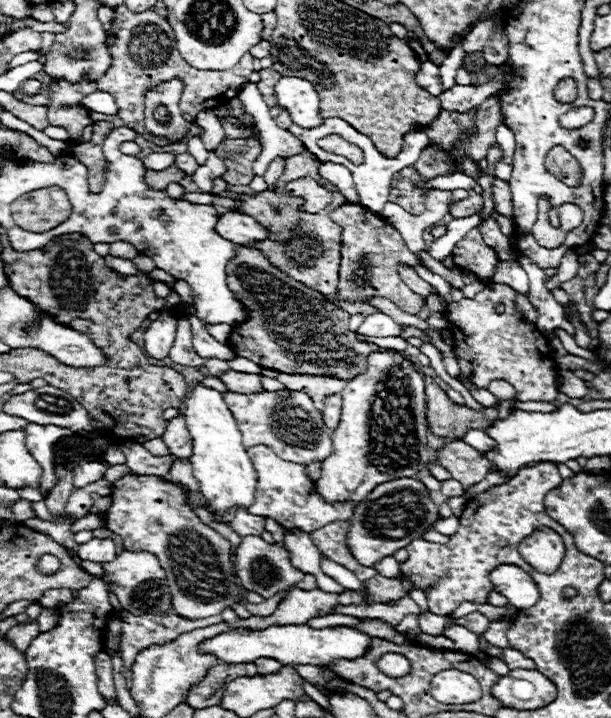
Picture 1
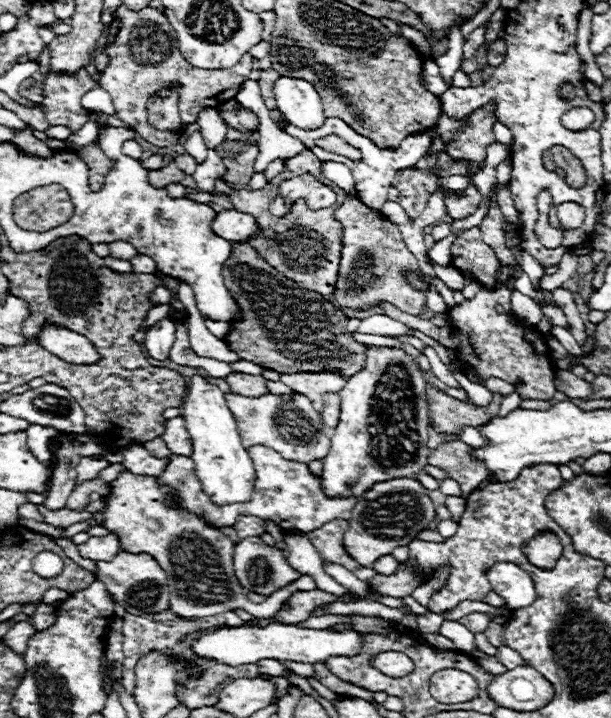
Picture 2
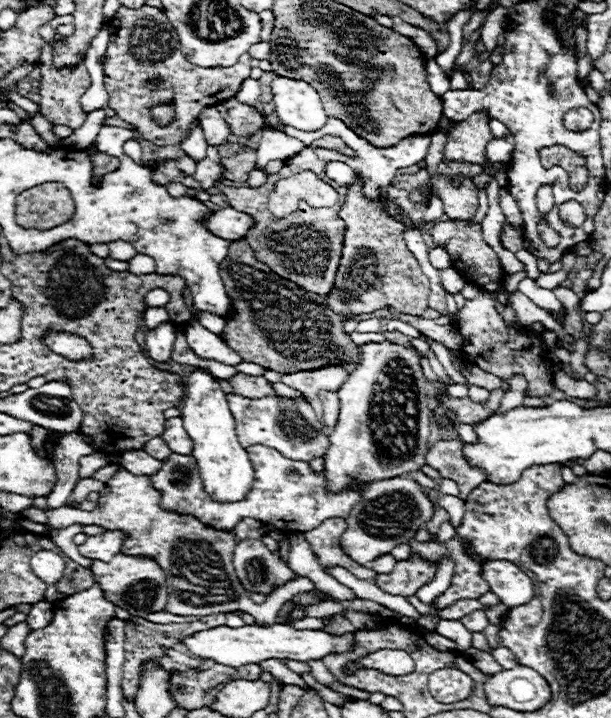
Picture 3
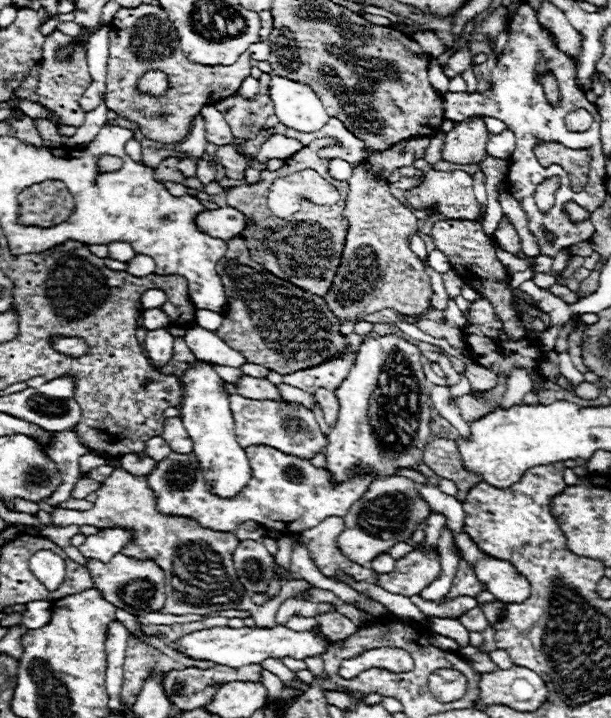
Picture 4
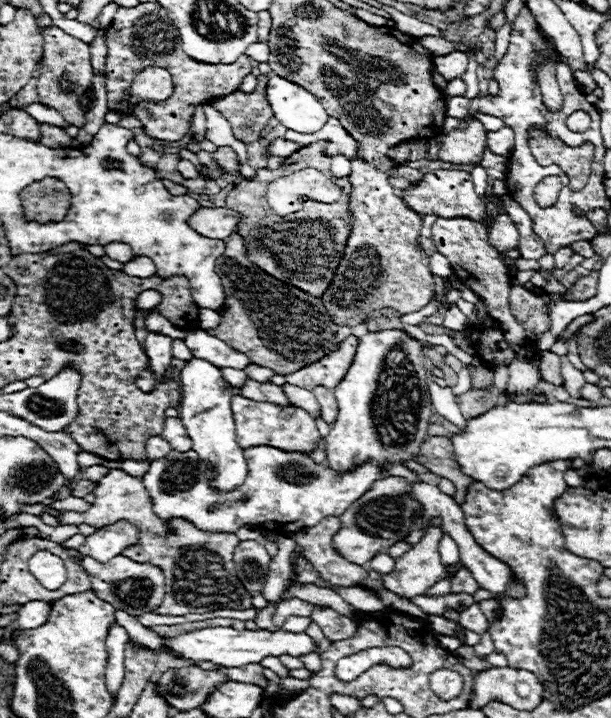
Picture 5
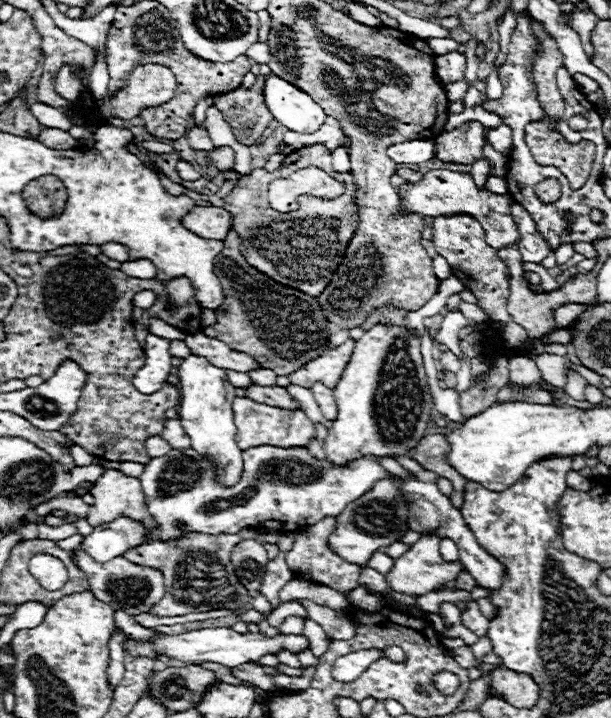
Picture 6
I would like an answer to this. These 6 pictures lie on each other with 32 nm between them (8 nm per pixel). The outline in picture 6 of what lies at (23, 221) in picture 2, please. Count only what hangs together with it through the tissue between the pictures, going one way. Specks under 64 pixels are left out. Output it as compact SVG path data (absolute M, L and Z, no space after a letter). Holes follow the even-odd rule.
M44 176L28 182L22 190L22 198L26 206L38 214L38 216L52 216L64 210L64 204L68 200L66 188L62 182L54 182L54 176Z

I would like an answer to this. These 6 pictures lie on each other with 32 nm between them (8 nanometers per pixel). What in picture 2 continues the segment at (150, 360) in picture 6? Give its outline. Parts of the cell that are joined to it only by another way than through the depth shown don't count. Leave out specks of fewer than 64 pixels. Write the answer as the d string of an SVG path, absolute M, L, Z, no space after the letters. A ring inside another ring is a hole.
M172 318L160 320L156 326L148 328L144 338L146 354L154 360L166 360L174 344L174 334L176 334L176 322Z

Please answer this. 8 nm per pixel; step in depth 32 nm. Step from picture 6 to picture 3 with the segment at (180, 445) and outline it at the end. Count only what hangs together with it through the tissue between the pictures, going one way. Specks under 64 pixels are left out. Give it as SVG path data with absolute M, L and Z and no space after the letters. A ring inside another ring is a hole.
M168 418L164 424L164 442L168 444L168 448L176 454L192 454L192 440L188 436L188 432L182 436L184 424L182 418Z

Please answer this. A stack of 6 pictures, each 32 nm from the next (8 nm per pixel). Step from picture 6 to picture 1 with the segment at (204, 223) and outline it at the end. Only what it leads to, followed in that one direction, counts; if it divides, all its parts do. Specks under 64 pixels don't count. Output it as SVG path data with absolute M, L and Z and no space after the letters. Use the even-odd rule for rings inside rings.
M236 210L220 214L216 222L216 232L234 244L250 244L252 240L268 238L266 230L252 216L236 212Z

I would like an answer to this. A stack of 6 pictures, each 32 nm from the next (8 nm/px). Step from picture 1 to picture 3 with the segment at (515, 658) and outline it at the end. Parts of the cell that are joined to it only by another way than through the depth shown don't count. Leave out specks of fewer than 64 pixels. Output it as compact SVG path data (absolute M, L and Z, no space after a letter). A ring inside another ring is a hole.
M496 648L492 652L492 656L498 660L498 664L502 666L502 668L514 668L516 666L516 660L514 660L514 656L506 650L506 648Z

